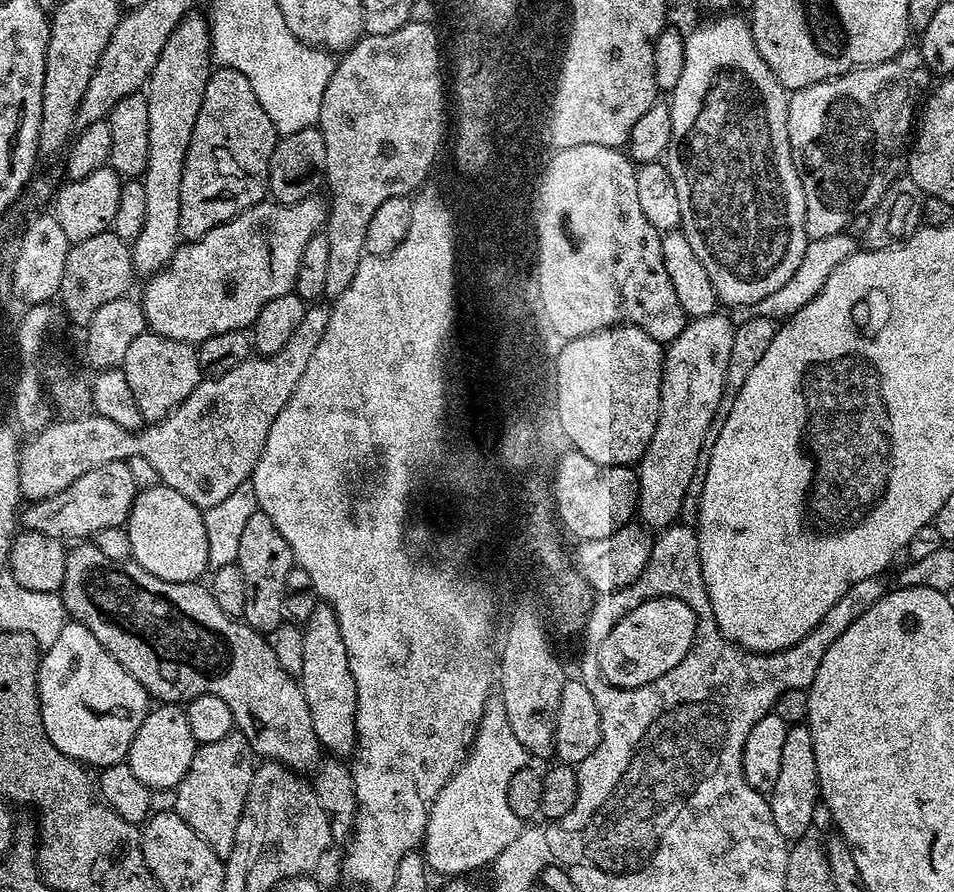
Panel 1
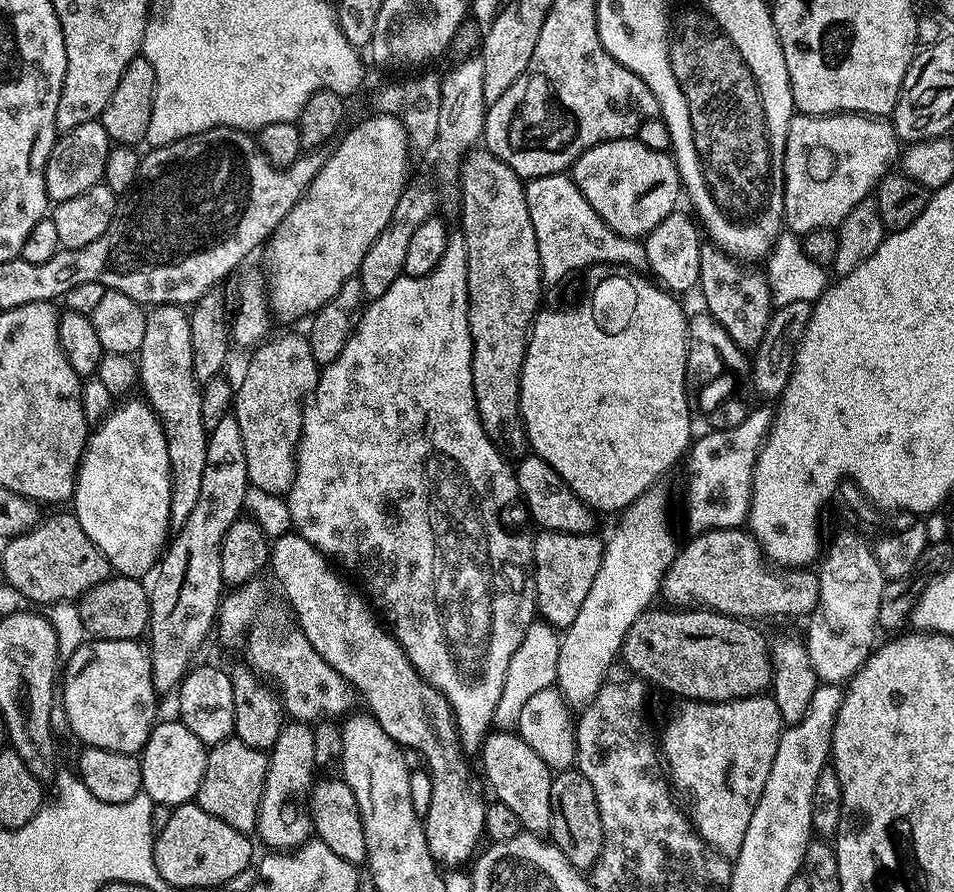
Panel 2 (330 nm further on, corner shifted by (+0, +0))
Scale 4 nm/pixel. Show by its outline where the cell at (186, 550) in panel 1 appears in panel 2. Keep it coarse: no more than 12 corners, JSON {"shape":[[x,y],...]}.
{"shape":[[151,404],[91,429],[74,514],[113,573],[170,536],[170,454]]}

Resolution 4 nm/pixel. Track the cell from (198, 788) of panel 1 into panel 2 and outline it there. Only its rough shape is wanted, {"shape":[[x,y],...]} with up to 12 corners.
{"shape":[[211,745],[194,803],[255,833],[267,751]]}

